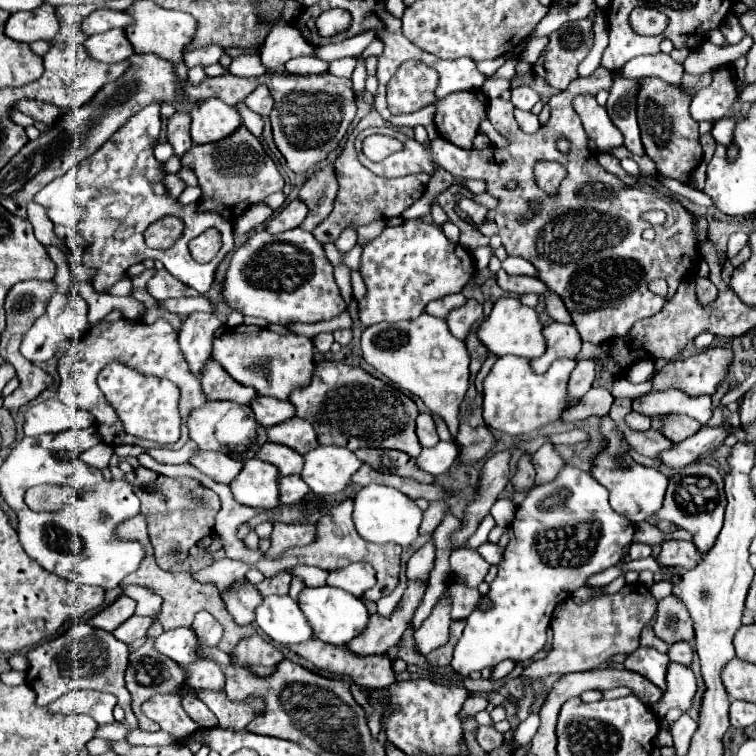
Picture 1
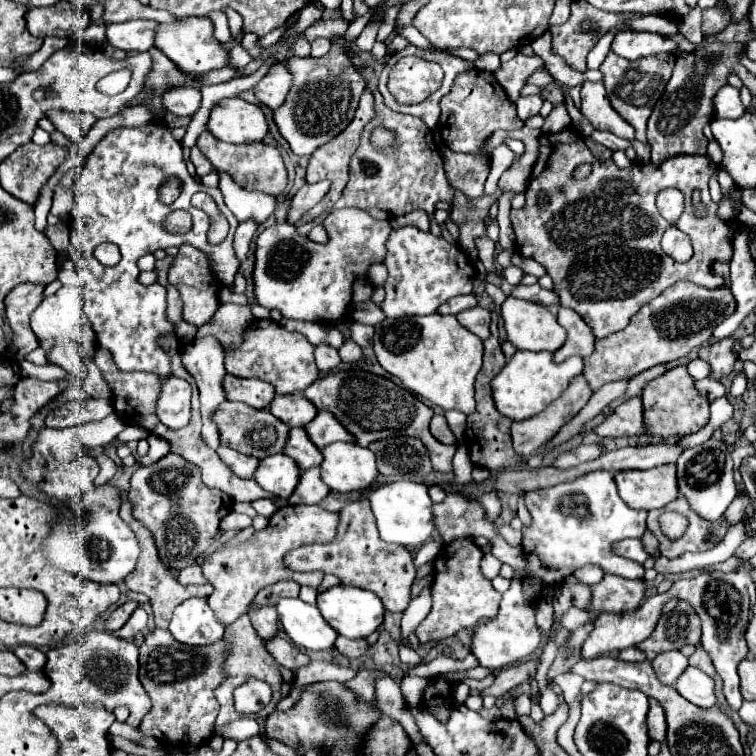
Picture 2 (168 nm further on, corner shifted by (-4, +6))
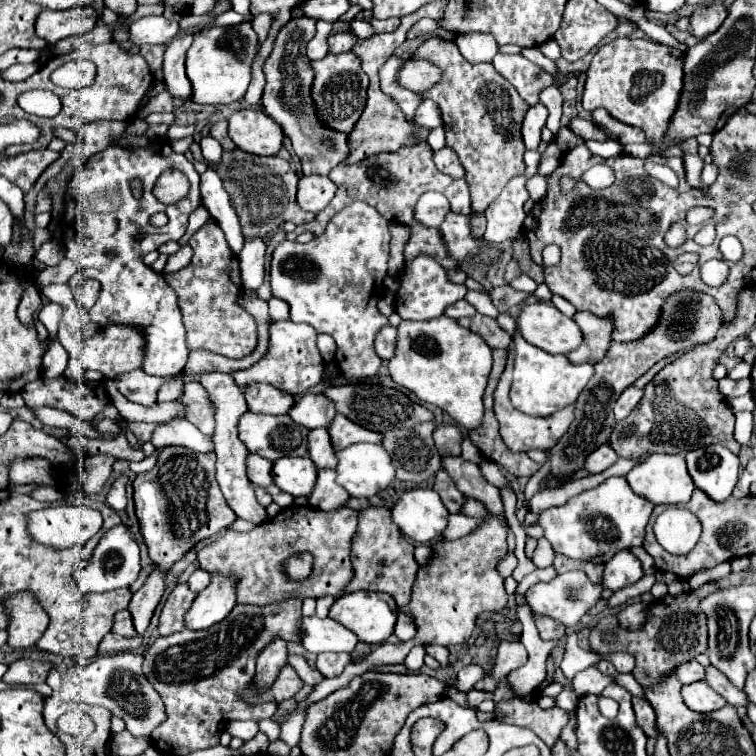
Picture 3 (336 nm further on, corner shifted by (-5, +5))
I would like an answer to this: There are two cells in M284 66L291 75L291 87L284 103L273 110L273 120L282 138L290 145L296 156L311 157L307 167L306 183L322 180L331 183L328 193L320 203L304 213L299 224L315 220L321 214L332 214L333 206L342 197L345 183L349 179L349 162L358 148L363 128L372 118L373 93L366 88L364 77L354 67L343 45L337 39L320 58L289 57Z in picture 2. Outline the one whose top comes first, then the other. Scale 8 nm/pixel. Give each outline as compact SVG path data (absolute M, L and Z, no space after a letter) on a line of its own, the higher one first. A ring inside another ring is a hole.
M337 39L331 41L326 55L320 58L289 57L284 66L290 72L291 87L284 103L273 110L273 120L296 156L311 157L313 152L330 143L352 122L366 83Z
M366 88L362 97L360 97L355 116L348 127L345 128L341 134L338 134L336 138L330 141L330 143L321 146L321 148L318 148L318 150L311 154L307 167L307 176L305 176L306 183L317 183L326 180L329 181L331 185L328 193L324 195L324 198L320 200L320 203L316 207L313 207L313 209L304 213L304 216L299 220L299 224L304 225L307 222L313 221L316 217L321 216L321 214L332 214L333 206L339 198L342 197L345 183L347 179L349 179L349 162L351 156L353 156L355 149L358 148L360 137L363 136L364 126L374 118L374 115L373 93L370 93Z

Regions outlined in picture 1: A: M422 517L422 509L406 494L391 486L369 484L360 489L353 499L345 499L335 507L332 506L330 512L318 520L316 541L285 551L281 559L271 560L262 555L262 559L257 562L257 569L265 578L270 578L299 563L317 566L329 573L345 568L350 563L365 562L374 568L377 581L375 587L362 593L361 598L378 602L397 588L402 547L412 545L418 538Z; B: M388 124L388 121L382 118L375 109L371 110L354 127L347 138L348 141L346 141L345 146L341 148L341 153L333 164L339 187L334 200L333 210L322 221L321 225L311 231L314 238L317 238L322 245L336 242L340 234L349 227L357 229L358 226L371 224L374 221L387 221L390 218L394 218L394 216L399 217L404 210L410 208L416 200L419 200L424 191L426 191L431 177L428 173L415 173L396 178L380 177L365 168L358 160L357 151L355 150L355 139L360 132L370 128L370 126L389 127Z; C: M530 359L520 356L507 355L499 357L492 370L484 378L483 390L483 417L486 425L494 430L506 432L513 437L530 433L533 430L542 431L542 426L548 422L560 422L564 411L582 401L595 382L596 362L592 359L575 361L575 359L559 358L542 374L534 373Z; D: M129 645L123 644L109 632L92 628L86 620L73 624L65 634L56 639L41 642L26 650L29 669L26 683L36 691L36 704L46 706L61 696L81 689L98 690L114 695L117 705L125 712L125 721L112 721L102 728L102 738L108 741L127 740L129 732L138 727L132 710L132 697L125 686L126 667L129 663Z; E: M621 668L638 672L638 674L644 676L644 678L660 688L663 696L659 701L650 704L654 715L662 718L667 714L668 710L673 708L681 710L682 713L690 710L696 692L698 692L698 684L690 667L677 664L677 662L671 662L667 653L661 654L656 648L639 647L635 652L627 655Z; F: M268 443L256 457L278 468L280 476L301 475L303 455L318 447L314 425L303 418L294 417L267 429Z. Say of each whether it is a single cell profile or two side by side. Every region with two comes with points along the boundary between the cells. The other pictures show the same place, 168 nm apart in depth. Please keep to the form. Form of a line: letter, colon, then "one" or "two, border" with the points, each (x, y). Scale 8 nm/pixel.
A: two, border (353, 499), (351, 515), (357, 533), (367, 541), (374, 543), (391, 542), (401, 547)
B: one
C: two, border (577, 361), (567, 381), (569, 406)
D: one
E: two, border (671, 662), (667, 666), (665, 673), (665, 693)
F: two, border (269, 441), (284, 443), (302, 455)

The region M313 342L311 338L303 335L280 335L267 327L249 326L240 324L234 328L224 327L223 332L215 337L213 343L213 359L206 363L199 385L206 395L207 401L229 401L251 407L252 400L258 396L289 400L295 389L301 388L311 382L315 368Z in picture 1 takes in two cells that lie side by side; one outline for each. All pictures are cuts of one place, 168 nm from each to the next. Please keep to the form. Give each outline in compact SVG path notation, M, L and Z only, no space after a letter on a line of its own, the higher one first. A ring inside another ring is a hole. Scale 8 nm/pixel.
M240 324L234 328L224 327L215 337L213 360L226 370L235 382L254 388L258 396L289 400L295 389L311 382L315 368L313 342L303 335L280 335L267 327Z
M213 359L206 363L199 380L207 401L229 401L251 407L252 400L258 397L254 388L235 382L234 378Z

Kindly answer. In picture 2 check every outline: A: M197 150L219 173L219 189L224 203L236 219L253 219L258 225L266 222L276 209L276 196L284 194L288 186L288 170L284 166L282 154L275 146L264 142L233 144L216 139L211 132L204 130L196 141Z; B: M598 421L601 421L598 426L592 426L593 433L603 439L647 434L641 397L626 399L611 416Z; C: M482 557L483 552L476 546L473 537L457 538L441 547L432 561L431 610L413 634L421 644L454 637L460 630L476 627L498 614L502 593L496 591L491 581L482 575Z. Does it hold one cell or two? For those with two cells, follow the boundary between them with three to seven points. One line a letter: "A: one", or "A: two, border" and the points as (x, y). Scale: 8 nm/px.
A: two, border (219, 173), (225, 172), (243, 189), (258, 190), (275, 197)
B: one
C: one

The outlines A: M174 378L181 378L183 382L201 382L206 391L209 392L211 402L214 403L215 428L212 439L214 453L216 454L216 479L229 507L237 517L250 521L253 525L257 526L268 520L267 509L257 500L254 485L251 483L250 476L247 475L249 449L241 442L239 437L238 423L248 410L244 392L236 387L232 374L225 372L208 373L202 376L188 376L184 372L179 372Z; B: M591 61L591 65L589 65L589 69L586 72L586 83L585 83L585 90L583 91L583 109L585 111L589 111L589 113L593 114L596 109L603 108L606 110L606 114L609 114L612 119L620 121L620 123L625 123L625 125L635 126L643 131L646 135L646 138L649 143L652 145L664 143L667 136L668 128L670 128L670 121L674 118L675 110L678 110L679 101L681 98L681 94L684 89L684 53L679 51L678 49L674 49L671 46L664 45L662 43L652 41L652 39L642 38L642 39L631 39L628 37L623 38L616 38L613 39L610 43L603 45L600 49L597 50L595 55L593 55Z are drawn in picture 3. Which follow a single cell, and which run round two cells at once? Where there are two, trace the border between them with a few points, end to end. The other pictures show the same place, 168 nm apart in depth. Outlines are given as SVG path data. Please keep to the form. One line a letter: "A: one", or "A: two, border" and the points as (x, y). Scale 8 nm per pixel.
A: one
B: one

